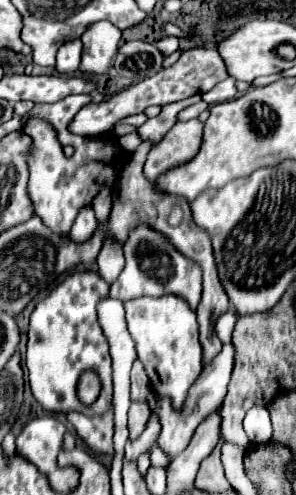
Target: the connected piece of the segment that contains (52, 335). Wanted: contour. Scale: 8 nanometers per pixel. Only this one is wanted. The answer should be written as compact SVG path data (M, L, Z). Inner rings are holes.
M74 273L66 281L62 281L56 289L52 289L50 295L44 297L36 305L34 313L30 315L26 351L26 367L30 373L28 379L30 379L32 395L48 411L58 411L58 413L80 411L88 417L94 417L94 415L102 415L110 405L110 399L112 399L112 357L108 353L108 341L96 321L96 303L102 297L108 297L108 283L104 279L100 279L100 275ZM86 371L96 371L96 375L102 381L102 395L92 405L84 405L76 397L76 385Z

